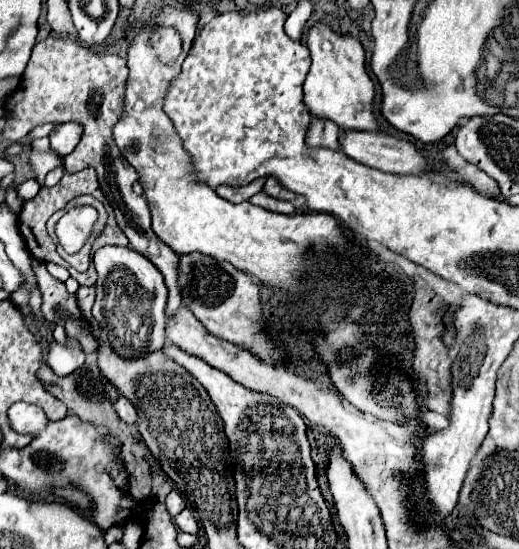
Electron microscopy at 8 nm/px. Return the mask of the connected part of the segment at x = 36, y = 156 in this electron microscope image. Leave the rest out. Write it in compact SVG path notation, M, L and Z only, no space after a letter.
M41 137L41 139L31 141L31 167L33 167L35 179L37 179L39 183L43 183L45 175L47 175L51 169L59 167L59 165L63 165L63 161L61 161L61 157L49 147L49 137Z

